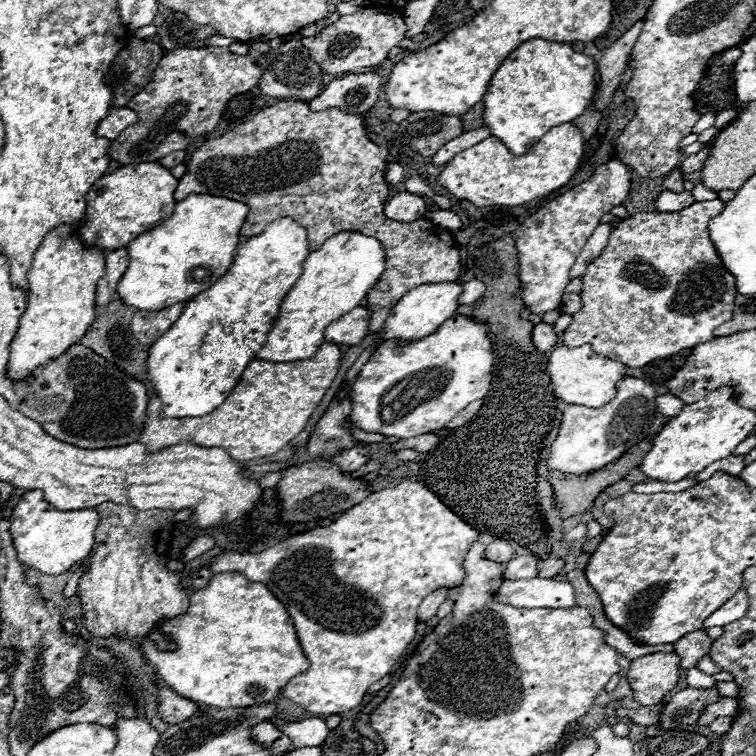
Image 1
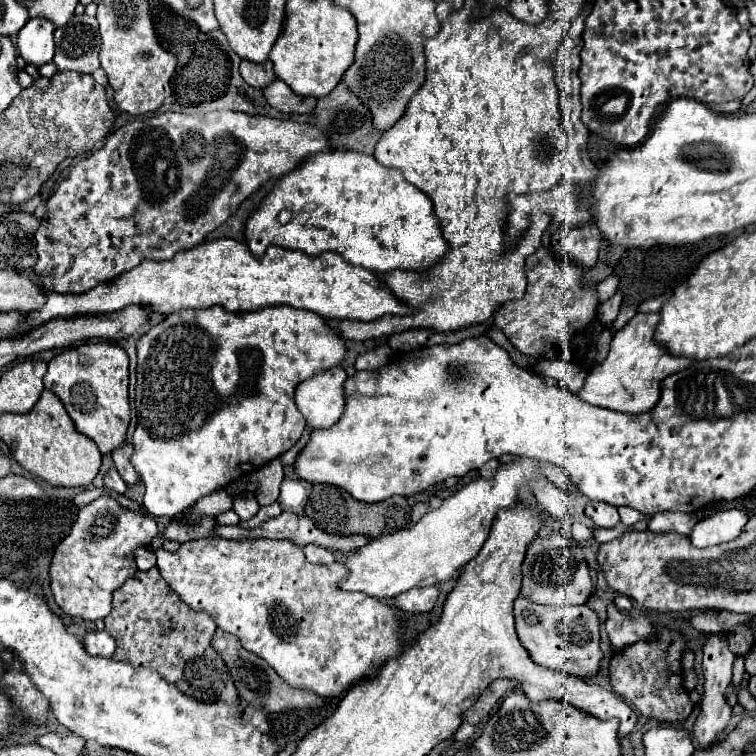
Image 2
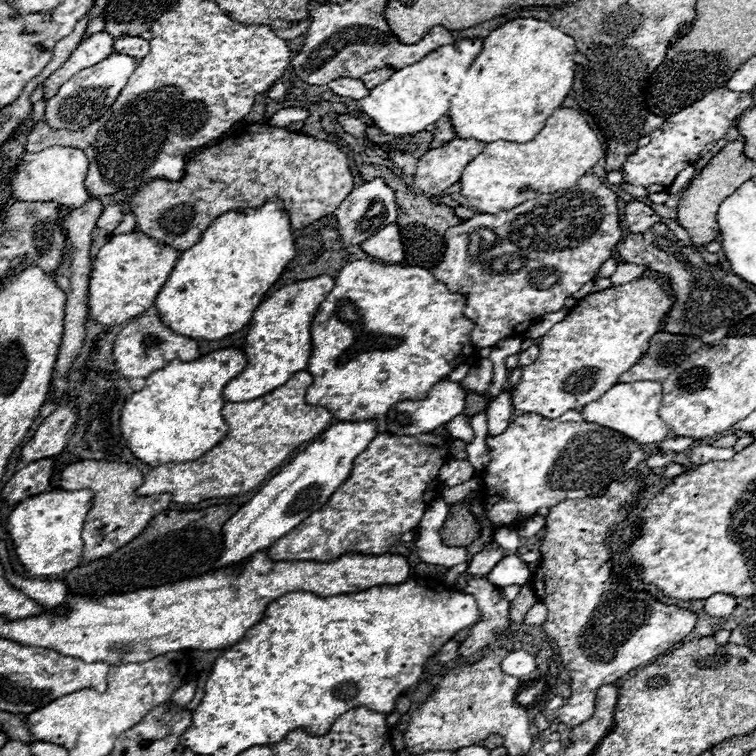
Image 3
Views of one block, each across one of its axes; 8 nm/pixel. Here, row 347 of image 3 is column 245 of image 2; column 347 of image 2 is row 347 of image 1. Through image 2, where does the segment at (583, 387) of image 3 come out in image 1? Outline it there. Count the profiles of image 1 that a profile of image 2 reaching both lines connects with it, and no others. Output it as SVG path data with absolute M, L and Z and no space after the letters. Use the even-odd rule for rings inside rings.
M716 198L716 200L706 200L706 202L694 202L692 206L686 206L682 208L680 212L640 212L640 214L634 214L630 216L628 220L622 220L620 226L610 234L610 240L608 240L608 246L602 250L602 254L596 258L596 262L592 262L588 266L588 272L582 276L582 308L580 312L574 314L574 320L572 320L572 326L568 326L568 330L562 334L562 342L564 346L568 348L576 348L576 346L582 346L582 344L590 344L594 352L602 354L602 356L608 356L612 360L618 360L618 362L624 362L626 366L630 368L642 368L646 364L650 364L652 360L656 358L666 358L666 356L674 356L678 354L680 350L688 350L696 344L704 344L704 342L710 342L714 336L714 328L718 328L720 324L728 322L732 318L732 310L734 310L734 298L736 298L736 278L724 268L724 264L720 262L720 256L716 254L716 248L708 236L708 222L720 214L724 210L724 204Z

